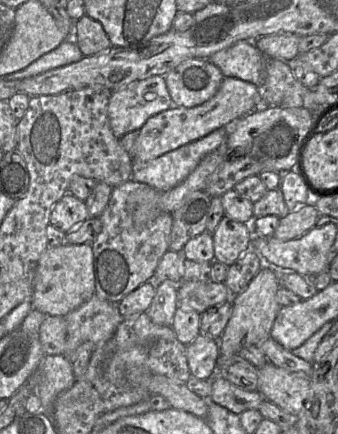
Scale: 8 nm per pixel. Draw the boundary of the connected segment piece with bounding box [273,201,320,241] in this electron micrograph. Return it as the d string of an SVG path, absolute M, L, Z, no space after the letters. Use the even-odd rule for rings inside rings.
M310 201L280 218L273 237L280 241L296 239L315 227L320 214Z

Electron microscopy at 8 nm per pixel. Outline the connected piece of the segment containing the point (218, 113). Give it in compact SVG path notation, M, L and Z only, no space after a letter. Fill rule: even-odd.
M224 77L216 94L205 103L191 108L173 106L151 116L144 123L139 129L133 147L133 170L134 165L144 165L167 152L201 139L219 128L227 127L229 131L233 124L260 104L261 93L256 85L238 78Z

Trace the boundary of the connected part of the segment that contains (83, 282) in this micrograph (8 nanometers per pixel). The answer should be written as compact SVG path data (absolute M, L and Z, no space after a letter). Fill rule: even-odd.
M92 243L49 246L39 259L33 285L32 309L47 316L65 316L86 303L95 294Z

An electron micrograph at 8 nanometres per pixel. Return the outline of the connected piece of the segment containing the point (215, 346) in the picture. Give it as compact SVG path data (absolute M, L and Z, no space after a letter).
M199 335L189 343L186 356L193 380L212 379L219 355L219 340Z

